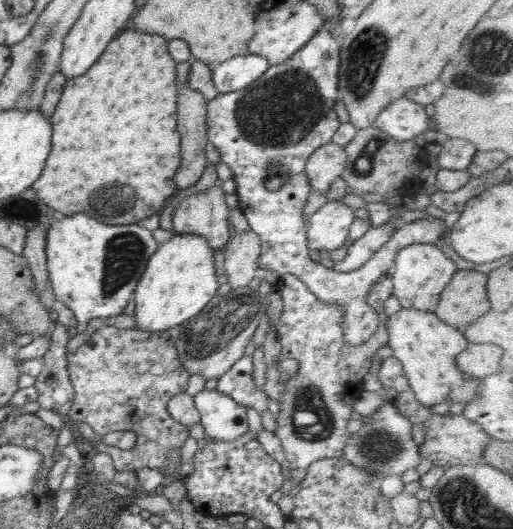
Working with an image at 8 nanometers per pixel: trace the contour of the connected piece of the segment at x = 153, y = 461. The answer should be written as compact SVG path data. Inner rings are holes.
M101 325L90 334L88 341L66 357L68 377L75 391L74 405L69 410L69 419L75 423L87 423L97 437L103 437L117 429L124 432L133 431L137 435L137 443L131 450L121 450L101 442L92 447L94 451L105 452L112 459L117 472L136 473L139 469L149 468L157 469L167 477L170 472L167 461L168 452L175 449L181 450L185 441L190 438L188 428L173 420L167 411L167 402L173 396L183 394L187 390L190 375L190 372L181 364L177 347L174 345L182 329L183 325L160 333L148 333L139 329Z

